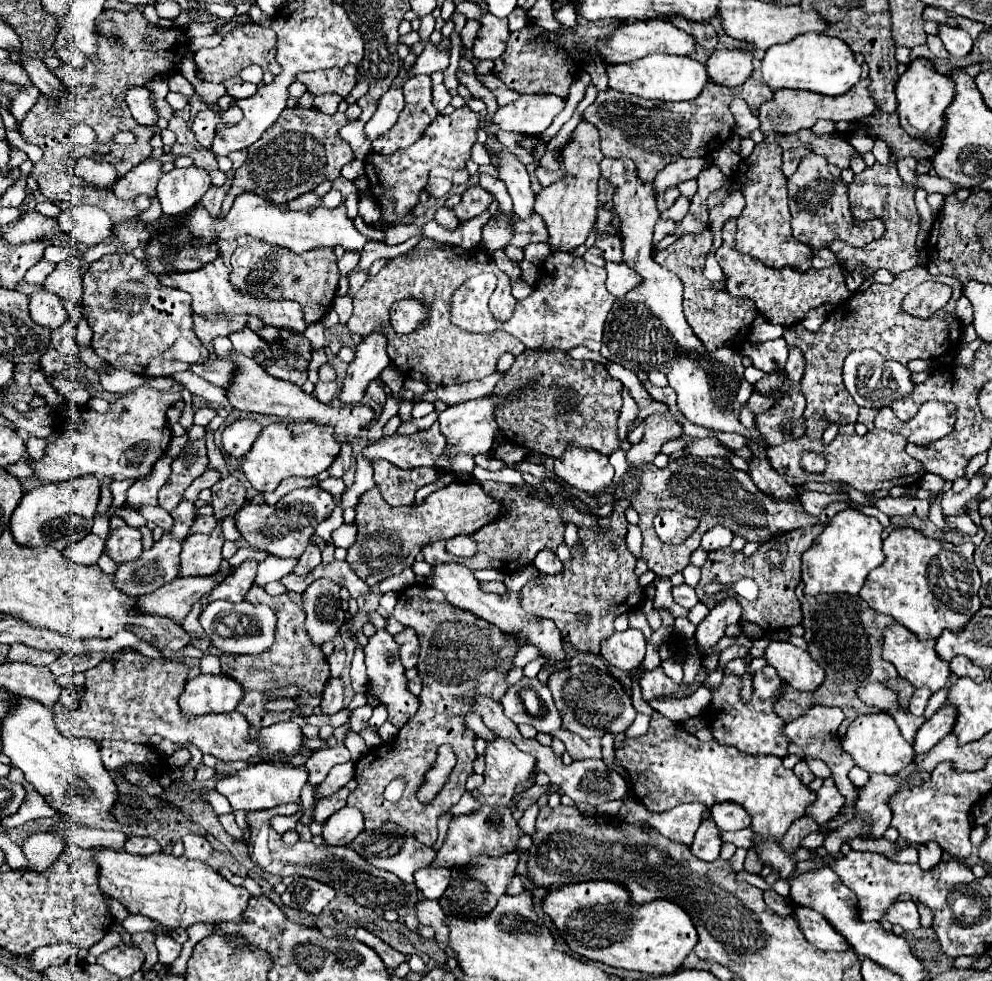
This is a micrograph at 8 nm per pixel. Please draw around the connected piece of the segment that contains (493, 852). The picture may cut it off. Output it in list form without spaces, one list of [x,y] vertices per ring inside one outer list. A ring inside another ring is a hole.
[[[481,806],[479,810],[473,810],[469,814],[453,816],[449,824],[449,832],[445,836],[445,842],[441,850],[437,852],[437,858],[433,866],[447,866],[447,868],[459,868],[467,866],[475,854],[489,854],[491,858],[499,858],[503,854],[509,854],[515,850],[517,840],[523,836],[521,828],[511,816],[509,808],[491,808],[491,806]]]

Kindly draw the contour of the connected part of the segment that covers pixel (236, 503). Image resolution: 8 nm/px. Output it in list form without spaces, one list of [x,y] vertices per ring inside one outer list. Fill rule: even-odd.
[[[229,474],[227,478],[219,480],[213,488],[213,500],[211,506],[215,508],[215,518],[221,522],[225,516],[233,516],[245,502],[245,488],[243,484]]]

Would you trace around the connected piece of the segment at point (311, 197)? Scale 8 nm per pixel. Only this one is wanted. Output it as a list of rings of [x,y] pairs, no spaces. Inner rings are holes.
[[[307,192],[307,194],[299,196],[297,200],[287,202],[285,206],[287,206],[289,210],[311,210],[311,208],[315,208],[317,204],[319,204],[319,196],[313,194],[313,192]]]

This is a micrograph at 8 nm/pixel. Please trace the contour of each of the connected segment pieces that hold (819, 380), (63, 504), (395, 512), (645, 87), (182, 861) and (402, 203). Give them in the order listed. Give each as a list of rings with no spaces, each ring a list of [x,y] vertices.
[[[915,266],[907,272],[895,274],[891,286],[873,284],[865,292],[857,292],[845,302],[837,304],[829,314],[823,326],[817,332],[805,330],[801,324],[789,326],[783,332],[783,338],[789,346],[799,346],[805,354],[807,366],[801,378],[801,392],[807,398],[805,408],[805,426],[807,436],[811,440],[819,440],[829,424],[857,424],[859,406],[849,396],[843,384],[843,360],[849,352],[861,348],[873,348],[887,360],[897,360],[903,366],[913,359],[935,360],[955,344],[955,328],[959,330],[959,320],[951,314],[945,318],[909,318],[901,312],[901,298],[905,296],[905,288],[915,288],[919,280],[925,280],[925,268]]]
[[[79,476],[59,484],[43,484],[23,494],[11,516],[11,534],[19,546],[37,548],[53,546],[63,552],[71,542],[85,538],[93,528],[93,516],[99,502],[99,480],[95,476]]]
[[[477,482],[449,484],[429,494],[419,506],[389,506],[377,488],[367,490],[357,504],[355,524],[359,528],[357,542],[347,550],[347,562],[351,570],[369,586],[381,584],[385,578],[409,568],[421,548],[429,542],[453,538],[459,534],[473,534],[481,526],[493,522],[505,512],[505,506],[495,502],[483,492]]]
[[[651,54],[647,58],[629,64],[609,64],[607,76],[609,76],[609,88],[617,92],[665,102],[681,102],[697,98],[703,86],[709,84],[705,64],[693,60],[691,56],[667,56],[667,54]]]
[[[103,848],[95,860],[99,864],[99,886],[103,894],[117,898],[131,914],[143,914],[171,930],[189,928],[197,922],[217,926],[223,922],[241,922],[251,898],[243,886],[231,884],[205,862],[173,856],[171,852],[135,856],[123,850]]]
[[[463,106],[455,110],[451,116],[439,114],[423,132],[423,136],[409,148],[397,150],[389,156],[369,154],[365,160],[365,174],[369,180],[369,188],[373,198],[379,202],[383,212],[383,222],[399,222],[411,208],[417,204],[419,194],[427,186],[429,172],[435,166],[445,166],[451,170],[463,170],[467,160],[471,158],[471,148],[477,142],[477,130],[481,116],[471,108]]]

